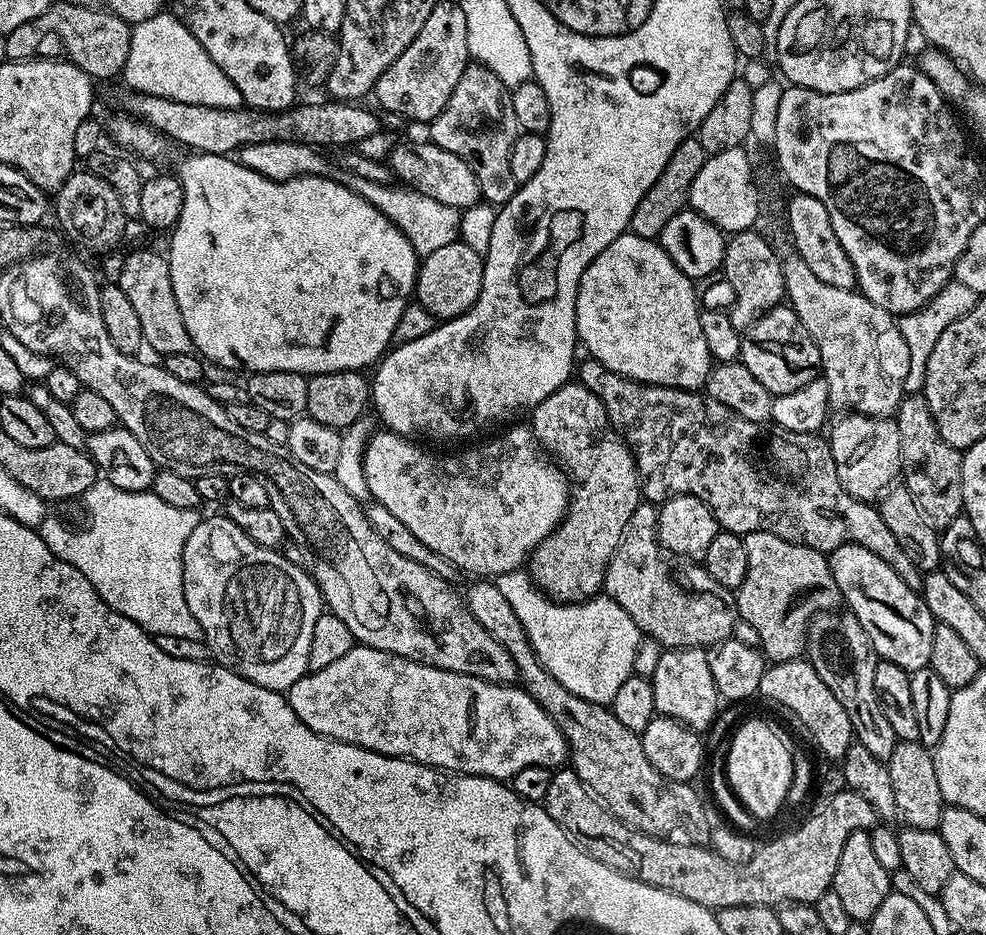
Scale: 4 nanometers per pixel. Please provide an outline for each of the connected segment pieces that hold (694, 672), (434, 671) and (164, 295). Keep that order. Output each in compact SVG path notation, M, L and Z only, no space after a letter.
M703 647L669 648L658 658L658 670L650 677L654 690L654 706L657 713L669 716L701 734L716 720L716 711L722 705L714 678L710 674L710 662Z
M352 648L350 654L338 658L331 666L298 678L286 695L294 714L318 734L347 744L359 744L383 756L399 756L402 760L428 764L445 772L488 776L491 780L508 782L518 770L526 770L526 766L556 770L569 759L568 743L562 730L558 730L550 714L546 714L523 687L492 684L470 674L419 664L386 650Z
M132 252L120 264L118 283L122 294L130 298L138 322L142 322L144 344L160 352L161 357L170 354L186 354L193 351L190 334L186 334L186 322L182 322L182 310L178 310L178 298L174 298L174 286L170 278L170 266L163 255L156 252Z

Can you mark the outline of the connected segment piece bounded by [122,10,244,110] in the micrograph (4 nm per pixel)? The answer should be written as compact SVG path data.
M168 10L132 25L130 54L126 58L122 80L129 84L127 87L131 91L186 102L190 106L231 110L244 104L234 82L218 68L194 34Z

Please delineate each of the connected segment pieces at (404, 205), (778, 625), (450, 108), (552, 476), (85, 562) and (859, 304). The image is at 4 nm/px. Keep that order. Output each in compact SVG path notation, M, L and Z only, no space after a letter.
M355 178L350 187L366 202L370 202L390 220L414 246L417 257L423 258L434 254L441 246L450 246L457 243L460 235L461 209L454 206L442 206L442 202L434 202L434 198L426 198L420 192L407 186L395 186L370 182L366 178Z
M769 532L747 533L744 545L748 569L742 586L735 589L734 608L739 619L758 630L760 648L776 658L787 653L784 651L788 648L788 636L805 631L806 618L827 609L828 600L841 599L840 587L832 577L828 556L810 546L795 544Z
M469 63L462 78L458 78L458 86L454 86L454 94L450 94L450 102L430 121L430 128L431 143L458 154L474 170L480 195L488 204L505 204L516 193L518 185L510 174L510 146L514 146L518 135L512 93L489 68Z
M527 423L519 424L512 426L517 426L517 428L509 427L504 430L509 430L509 432L504 432L501 436L496 436L493 440L478 445L477 448L468 448L465 452L452 452L449 456L443 456L440 452L431 452L430 449L423 448L423 446L428 447L423 443L413 442L409 437L399 436L396 432L373 431L362 449L364 477L366 478L369 495L375 503L386 506L386 510L390 510L390 514L394 514L394 518L399 518L412 531L414 538L418 538L418 542L430 546L430 550L434 550L434 554L442 554L442 558L446 558L446 562L453 564L461 573L469 572L469 577L495 578L507 572L523 569L526 561L531 557L532 551L564 521L564 515L568 513L570 485L567 476L564 475L564 469L540 447L531 427Z
M97 478L94 486L86 490L82 497L84 508L88 511L88 525L85 528L71 528L63 524L52 514L45 515L38 529L42 542L50 546L50 550L62 562L70 562L94 586L96 593L118 614L130 618L138 626L147 630L153 637L174 634L174 638L194 638L203 640L202 626L198 626L198 618L190 614L184 597L182 582L182 554L186 546L186 538L198 526L202 519L197 509L179 509L170 506L156 497L154 492L132 492L118 490L110 481Z
M788 250L788 253L780 256L780 265L787 303L798 314L802 326L806 326L810 338L816 340L820 371L830 390L831 407L857 412L863 416L895 417L896 407L906 395L906 370L910 370L910 350L906 347L906 338L902 338L900 333L897 317L882 310L882 306L874 306L874 302L870 302L870 298L866 298L858 290L826 286L826 282L818 282L818 278L814 278L814 273L794 250Z

